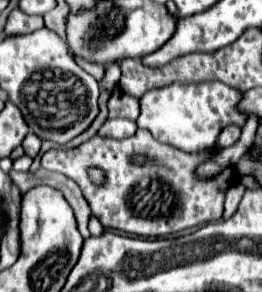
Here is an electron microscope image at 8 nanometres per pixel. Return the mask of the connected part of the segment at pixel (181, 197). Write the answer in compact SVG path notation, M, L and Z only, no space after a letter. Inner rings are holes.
M137 129L137 133L127 139L111 139L97 135L75 149L51 149L43 155L41 165L49 171L57 171L73 179L81 187L83 197L91 205L93 215L103 223L105 229L117 229L135 237L153 239L221 219L223 199L225 191L233 183L233 171L225 169L211 181L199 181L195 177L197 165L211 159L213 153L215 151L203 155L189 155L165 143L157 143L153 135L149 135L149 131ZM133 153L147 155L153 163L145 167L135 167L129 163L129 157ZM91 167L105 171L103 185L95 185L89 179L87 171Z

